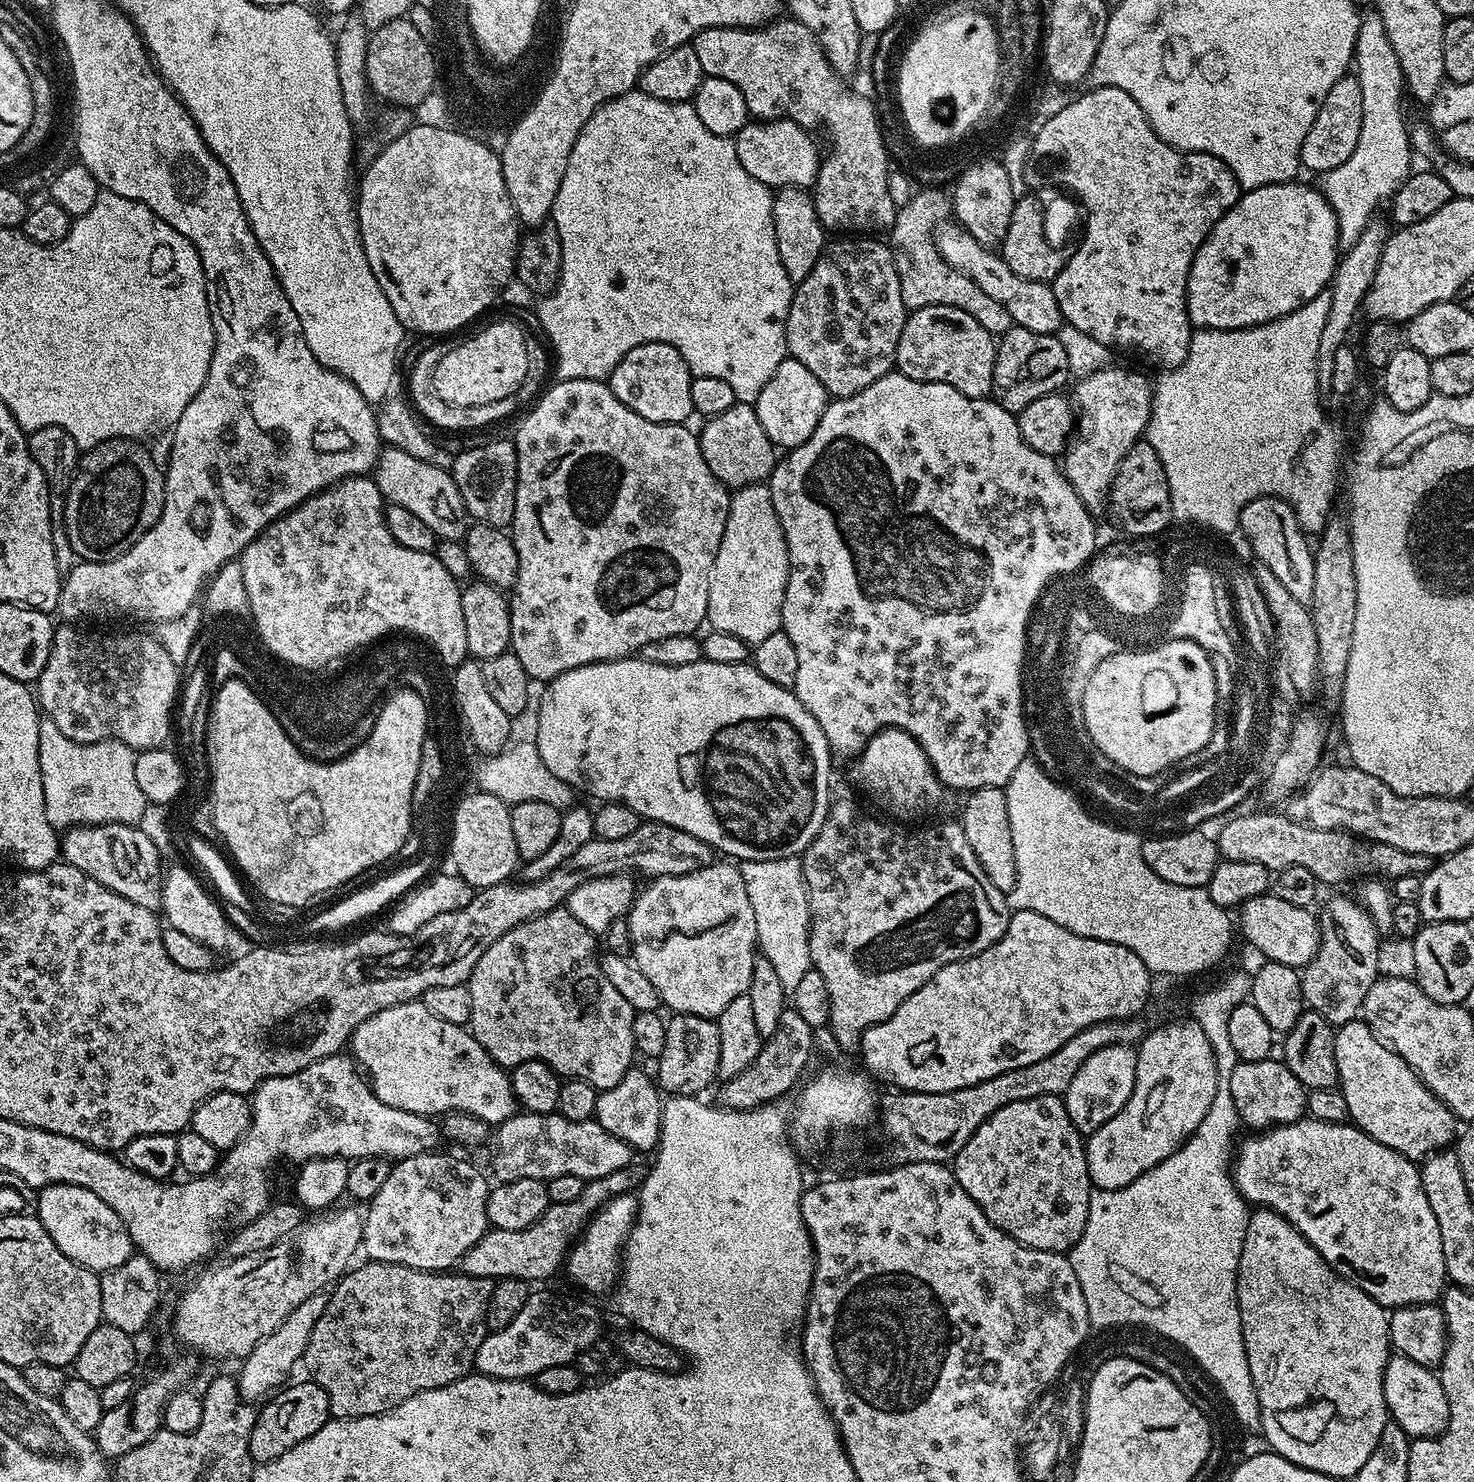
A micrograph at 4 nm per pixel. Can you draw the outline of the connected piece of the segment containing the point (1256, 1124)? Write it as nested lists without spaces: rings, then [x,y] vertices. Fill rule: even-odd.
[[[1276,1058],[1258,1062],[1242,1060],[1236,1065],[1234,1074],[1230,1074],[1230,1098],[1234,1098],[1234,1110],[1238,1110],[1241,1125],[1248,1130],[1293,1124],[1305,1115],[1308,1095],[1304,1084],[1298,1082],[1291,1070]]]

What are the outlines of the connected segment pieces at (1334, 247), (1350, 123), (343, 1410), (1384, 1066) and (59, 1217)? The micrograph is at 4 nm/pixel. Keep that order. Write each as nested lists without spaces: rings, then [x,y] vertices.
[[[1289,182],[1286,184],[1271,184],[1261,188],[1249,188],[1236,199],[1234,206],[1230,206],[1230,210],[1226,210],[1226,214],[1222,214],[1222,218],[1218,218],[1218,222],[1212,227],[1210,234],[1202,242],[1202,246],[1198,246],[1198,254],[1194,254],[1194,262],[1190,266],[1190,274],[1188,275],[1188,317],[1193,329],[1213,328],[1225,332],[1235,328],[1253,328],[1259,324],[1282,318],[1286,314],[1298,310],[1304,304],[1313,303],[1316,297],[1331,285],[1332,276],[1336,273],[1338,249],[1340,248],[1336,211],[1330,206],[1330,202],[1319,187],[1311,188],[1308,184],[1300,183]]]
[[[1346,74],[1330,86],[1330,94],[1322,101],[1322,110],[1318,110],[1318,118],[1314,118],[1314,126],[1310,126],[1310,134],[1306,134],[1306,142],[1302,142],[1300,163],[1305,169],[1323,174],[1342,166],[1350,154],[1354,154],[1354,146],[1358,146],[1358,133],[1362,131],[1362,86],[1358,86],[1355,75]]]
[[[364,1262],[361,1268],[355,1268],[353,1267],[345,1272],[331,1289],[326,1302],[326,1310],[323,1311],[322,1316],[314,1325],[313,1333],[310,1334],[309,1344],[305,1348],[302,1359],[302,1368],[308,1371],[307,1379],[311,1383],[322,1386],[322,1390],[326,1390],[328,1410],[335,1419],[353,1420],[359,1416],[381,1416],[383,1412],[391,1412],[402,1402],[406,1402],[406,1398],[414,1398],[414,1394],[434,1390],[442,1386],[450,1386],[450,1382],[458,1382],[473,1371],[476,1363],[476,1351],[478,1346],[482,1346],[486,1335],[484,1307],[488,1305],[493,1281],[463,1274],[455,1274],[456,1276],[445,1275],[443,1277],[445,1280],[440,1284],[440,1292],[412,1292],[414,1272],[411,1268],[398,1266],[397,1264],[378,1264],[375,1262]]]
[[[1363,1019],[1336,1028],[1334,1058],[1338,1062],[1338,1089],[1346,1100],[1348,1120],[1367,1136],[1413,1162],[1423,1161],[1453,1143],[1458,1121],[1452,1111],[1420,1081],[1419,1074],[1398,1053],[1372,1033]]]
[[[51,1184],[41,1188],[34,1201],[34,1207],[36,1207],[34,1215],[42,1222],[46,1234],[50,1234],[50,1238],[54,1238],[54,1246],[58,1246],[58,1250],[62,1250],[62,1254],[66,1254],[66,1258],[82,1265],[83,1268],[103,1274],[122,1266],[122,1262],[126,1262],[134,1255],[134,1245],[122,1218],[118,1218],[118,1214],[114,1210],[110,1210],[110,1206],[106,1206],[106,1202],[102,1202],[102,1198],[98,1198],[98,1194],[94,1194],[82,1186]]]

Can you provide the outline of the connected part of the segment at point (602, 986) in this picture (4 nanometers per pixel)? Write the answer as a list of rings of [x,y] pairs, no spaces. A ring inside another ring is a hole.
[[[561,906],[546,914],[536,916],[532,920],[526,921],[525,924],[514,926],[514,930],[506,930],[506,934],[502,934],[502,938],[498,938],[498,942],[494,942],[494,946],[490,946],[490,950],[486,950],[486,954],[482,954],[482,958],[478,958],[478,966],[474,966],[467,982],[470,990],[470,1018],[467,1027],[474,1039],[486,1050],[486,1054],[490,1054],[490,1058],[494,1058],[494,1062],[501,1068],[510,1070],[522,1062],[541,1060],[546,1062],[546,1066],[553,1068],[560,1077],[590,1082],[590,1086],[594,1086],[598,1090],[613,1088],[618,1086],[618,1082],[622,1082],[628,1069],[633,1067],[632,1056],[637,1055],[634,1046],[634,1018],[637,1012],[630,1006],[630,1002],[626,1002],[626,998],[622,998],[622,994],[618,994],[618,990],[614,990],[610,978],[606,978],[606,974],[602,974],[596,944],[598,948],[598,940],[594,933],[586,930],[586,926],[582,926],[582,922],[578,922],[578,918],[574,918],[574,914],[570,914],[568,907]]]

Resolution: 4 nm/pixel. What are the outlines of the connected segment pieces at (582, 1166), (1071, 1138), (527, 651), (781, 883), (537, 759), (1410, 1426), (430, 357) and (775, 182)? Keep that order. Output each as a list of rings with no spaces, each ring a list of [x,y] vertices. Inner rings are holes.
[[[523,1110],[517,1111],[516,1115],[512,1116],[505,1124],[499,1125],[494,1132],[494,1140],[496,1136],[496,1157],[492,1160],[492,1172],[491,1175],[495,1177],[499,1183],[505,1184],[506,1182],[514,1182],[515,1180],[521,1180],[522,1178],[534,1178],[535,1180],[549,1181],[554,1178],[562,1178],[562,1174],[574,1174],[574,1178],[582,1178],[584,1181],[597,1180],[598,1178],[606,1178],[606,1174],[614,1174],[614,1170],[622,1170],[629,1167],[633,1162],[634,1149],[631,1148],[626,1142],[622,1142],[618,1138],[614,1138],[614,1134],[610,1134],[610,1130],[606,1130],[599,1124],[595,1118],[590,1120],[583,1120],[582,1122],[570,1122],[570,1118],[561,1116],[556,1112],[547,1112],[546,1114],[534,1114],[533,1112],[526,1112]]]
[[[1061,1097],[1022,1098],[1022,1102],[1010,1102],[1010,1106],[1002,1106],[1002,1110],[996,1110],[986,1122],[982,1122],[982,1126],[978,1126],[978,1130],[974,1130],[974,1134],[970,1134],[970,1142],[966,1142],[966,1146],[962,1146],[962,1150],[958,1150],[950,1167],[956,1173],[962,1190],[966,1190],[966,1194],[970,1194],[970,1198],[974,1198],[974,1202],[978,1202],[978,1206],[986,1214],[986,1218],[990,1218],[990,1222],[994,1222],[994,1226],[998,1226],[998,1230],[1010,1234],[1010,1238],[1014,1238],[1034,1250],[1065,1254],[1071,1253],[1078,1238],[1082,1238],[1082,1230],[1086,1230],[1086,1214],[1090,1210],[1090,1198],[1094,1189],[1092,1179],[1088,1176],[1088,1153],[1085,1141],[1082,1139],[1081,1132],[1074,1126],[1074,1122],[1070,1122],[1070,1114],[1066,1114],[1066,1106]]]
[[[557,379],[555,383],[553,388],[545,387],[535,403],[523,413],[524,421],[517,426],[514,435],[518,474],[510,535],[514,550],[518,550],[518,578],[510,589],[510,651],[516,655],[518,662],[522,662],[522,670],[526,670],[528,677],[541,682],[558,678],[558,674],[566,674],[566,670],[574,670],[578,666],[631,657],[650,642],[658,642],[658,638],[693,635],[697,631],[695,628],[700,623],[703,625],[708,618],[710,574],[722,542],[722,530],[726,530],[726,518],[732,501],[728,485],[714,478],[710,466],[706,466],[699,435],[691,432],[688,426],[650,422],[650,418],[634,414],[634,410],[618,402],[603,380]]]
[[[800,856],[741,860],[738,867],[742,882],[746,882],[746,894],[750,894],[750,906],[754,906],[756,939],[768,936],[768,940],[792,940],[792,936],[800,936],[800,952],[768,952],[763,955],[774,966],[774,974],[778,974],[784,989],[791,990],[813,968],[810,958],[810,902]]]
[[[509,743],[507,748],[485,759],[488,761],[480,768],[479,791],[494,794],[494,798],[509,806],[518,802],[546,802],[561,810],[573,807],[574,790],[566,782],[562,782],[562,778],[546,770],[546,762],[542,762],[542,754],[538,754],[535,743],[516,743]]]
[[[1393,1355],[1385,1366],[1384,1394],[1389,1417],[1402,1426],[1409,1438],[1439,1436],[1446,1430],[1450,1406],[1446,1402],[1446,1390],[1442,1390],[1439,1375],[1432,1368],[1402,1355]]]
[[[528,334],[525,335],[524,338],[526,348],[532,348],[532,376],[528,376],[528,384],[522,382],[522,386],[518,386],[518,390],[514,390],[514,394],[510,394],[506,397],[506,402],[499,400],[498,406],[496,406],[496,402],[490,402],[489,404],[483,404],[482,406],[458,406],[457,404],[451,404],[450,402],[442,402],[442,398],[438,398],[438,394],[434,390],[432,375],[438,366],[438,362],[442,362],[446,348],[445,345],[442,346],[436,344],[433,348],[426,349],[425,352],[413,362],[412,373],[408,376],[409,394],[407,393],[407,395],[410,397],[410,403],[413,409],[415,409],[425,421],[428,419],[433,429],[438,430],[440,425],[448,424],[448,427],[446,427],[444,431],[448,434],[467,433],[468,430],[465,428],[464,424],[478,424],[482,430],[484,430],[487,429],[490,424],[498,423],[499,420],[515,417],[517,412],[512,406],[519,406],[523,409],[525,406],[531,405],[533,401],[537,399],[541,389],[545,387],[545,384],[540,380],[540,372],[545,372],[544,368],[540,368],[540,360],[547,358],[549,353],[546,351],[541,337],[539,335],[537,336],[538,337]],[[518,398],[520,398],[520,400],[518,400]]]
[[[756,120],[744,125],[734,139],[738,150],[738,162],[750,178],[758,178],[766,187],[811,189],[820,175],[821,153],[816,153],[813,133],[792,120]]]

